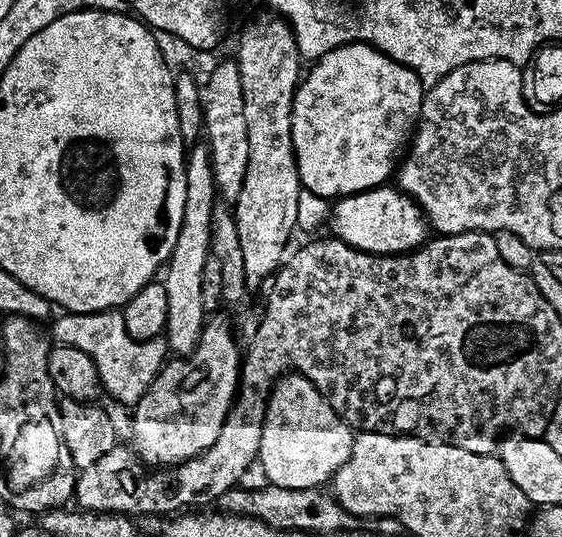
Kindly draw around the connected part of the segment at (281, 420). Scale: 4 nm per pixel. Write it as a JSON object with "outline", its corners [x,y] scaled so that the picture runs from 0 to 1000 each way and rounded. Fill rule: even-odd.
{"outline":[[[514,695],[488,719],[472,765],[464,832],[486,832],[486,847],[463,847],[470,890],[504,911],[571,911],[625,858],[630,797],[584,750],[571,726],[536,695]],[[486,803],[486,810],[479,810]],[[493,870],[493,877],[473,877]]]}

